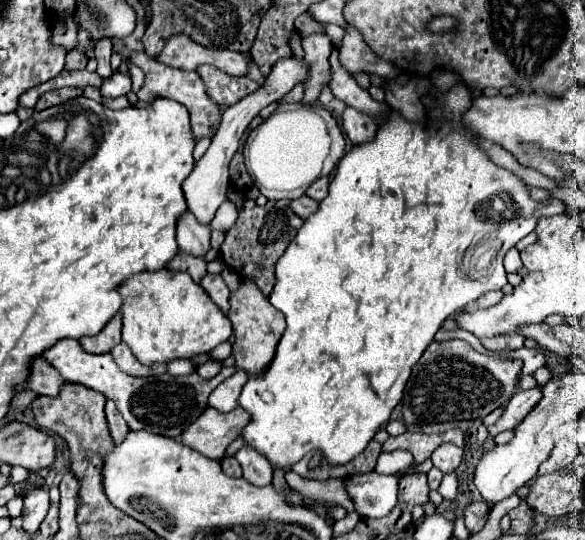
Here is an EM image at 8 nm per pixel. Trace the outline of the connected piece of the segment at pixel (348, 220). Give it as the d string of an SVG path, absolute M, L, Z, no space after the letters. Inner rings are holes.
M456 85L446 95L438 97L440 107L436 111L432 111L432 117L440 121L440 131L424 129L418 123L408 123L398 113L390 115L388 123L378 129L374 141L352 147L340 159L338 169L336 169L336 177L330 183L328 197L324 201L320 201L318 211L304 221L304 225L296 233L294 241L288 245L284 255L278 259L278 263L276 263L276 285L270 293L270 303L278 311L284 313L286 329L280 337L280 343L276 347L272 363L260 375L250 377L248 383L242 387L242 393L238 397L238 405L244 411L250 413L250 423L242 429L240 437L246 441L248 447L254 447L258 453L262 453L270 461L272 469L282 469L284 473L288 473L288 471L292 471L292 465L296 465L310 451L322 453L322 457L330 465L346 465L356 455L360 455L368 447L368 443L374 439L378 429L388 423L394 407L402 401L402 393L404 393L406 381L412 373L412 367L418 363L424 349L430 345L436 331L444 323L444 319L448 319L450 315L454 315L456 311L466 307L468 303L476 301L486 291L502 289L508 283L506 271L504 271L504 265L502 265L504 253L510 247L514 247L516 241L520 241L524 235L528 235L536 227L538 217L558 215L558 213L566 211L566 203L560 201L560 199L548 199L546 205L530 199L528 191L524 187L526 183L518 175L494 165L488 159L488 155L472 141L474 133L460 125L460 115L462 115L462 111L466 111L470 107L470 101L472 101L472 97L470 97L470 93L464 85ZM440 115L446 117L446 123L440 119ZM474 237L488 239L488 245L496 247L496 253L494 253L492 261L486 265L484 275L478 275L478 277L470 279L462 269L462 255L472 245Z

